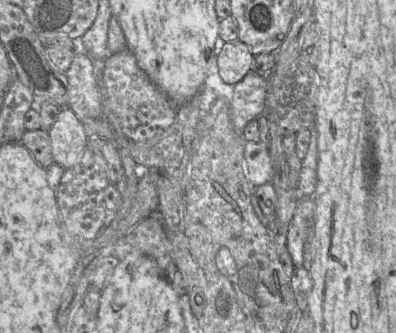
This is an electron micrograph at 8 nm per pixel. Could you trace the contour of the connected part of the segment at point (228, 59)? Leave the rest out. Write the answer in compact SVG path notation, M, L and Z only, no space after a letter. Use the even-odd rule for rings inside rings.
M238 39L220 42L216 57L219 76L229 85L237 84L251 71L253 57L247 46Z

